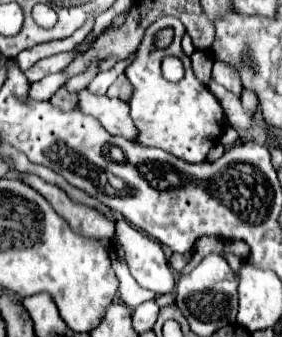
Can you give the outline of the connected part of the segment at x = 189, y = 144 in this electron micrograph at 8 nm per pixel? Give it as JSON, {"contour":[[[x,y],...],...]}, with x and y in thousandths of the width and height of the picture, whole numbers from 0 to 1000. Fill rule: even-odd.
{"contour":[[[578,47],[521,83],[514,113],[479,154],[472,190],[443,208],[443,220],[472,255],[472,279],[457,291],[457,320],[465,320],[465,350],[493,386],[493,398],[486,398],[493,427],[571,439],[571,445],[585,445],[656,481],[677,481],[677,487],[713,487],[713,481],[727,481],[727,469],[734,469],[741,445],[762,433],[762,421],[777,421],[777,409],[784,409],[798,326],[791,326],[784,303],[741,273],[741,261],[727,249],[713,249],[699,237],[699,226],[684,220],[677,178],[642,148],[649,101],[656,101],[656,83],[649,83],[642,59],[621,47]],[[571,83],[621,89],[621,113],[613,113],[606,136],[592,136],[592,142],[550,136],[550,101]],[[578,166],[642,172],[642,184],[656,196],[656,231],[642,243],[613,249],[571,226],[571,172]]]}

